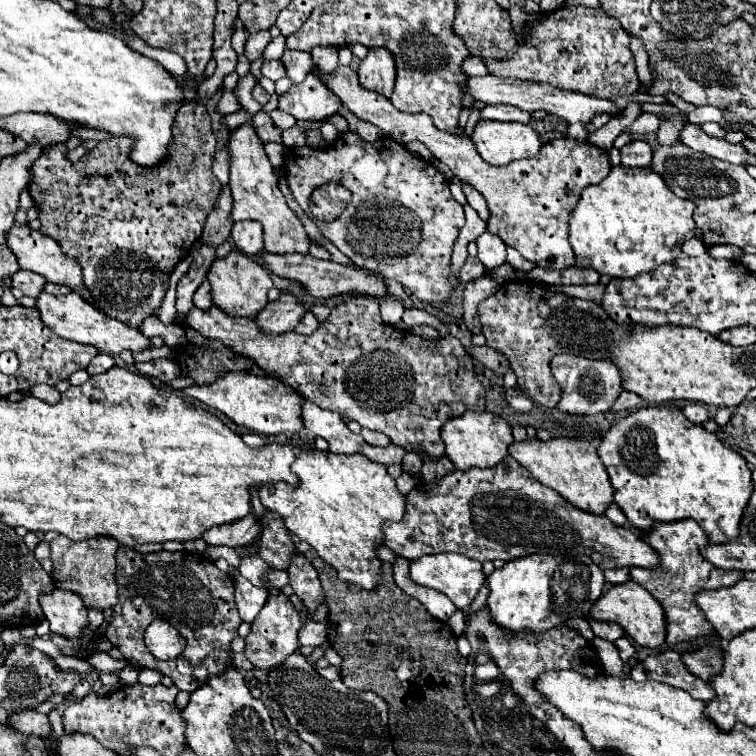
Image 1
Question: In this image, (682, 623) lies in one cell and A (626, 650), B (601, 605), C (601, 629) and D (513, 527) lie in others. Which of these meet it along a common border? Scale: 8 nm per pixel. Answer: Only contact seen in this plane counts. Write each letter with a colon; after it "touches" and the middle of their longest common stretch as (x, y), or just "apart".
A: apart
B: touches (659, 604)
C: apart
D: touches (654, 549)

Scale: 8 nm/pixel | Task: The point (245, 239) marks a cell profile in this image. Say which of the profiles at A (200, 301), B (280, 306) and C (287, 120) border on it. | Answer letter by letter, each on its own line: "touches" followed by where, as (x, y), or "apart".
A: apart
B: apart
C: apart

